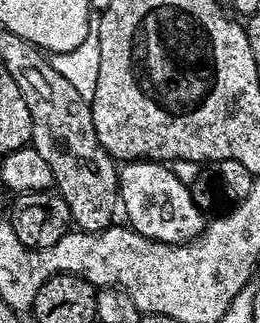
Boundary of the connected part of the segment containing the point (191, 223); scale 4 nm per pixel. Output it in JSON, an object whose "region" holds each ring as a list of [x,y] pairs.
{"region":[[[126,162],[119,171],[119,188],[121,207],[127,213],[130,228],[145,238],[179,245],[193,241],[204,232],[203,213],[194,202],[190,186],[183,184],[164,162]]]}

